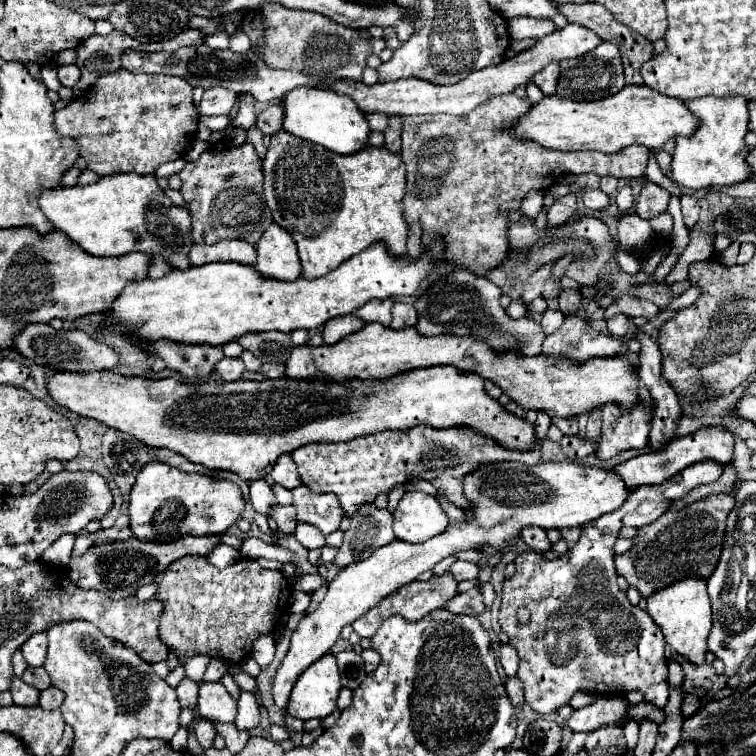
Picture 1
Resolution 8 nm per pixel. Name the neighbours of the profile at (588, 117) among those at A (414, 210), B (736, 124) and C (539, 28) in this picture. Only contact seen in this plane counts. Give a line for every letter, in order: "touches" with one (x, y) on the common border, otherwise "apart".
A: touches (565, 150)
B: touches (695, 119)
C: apart

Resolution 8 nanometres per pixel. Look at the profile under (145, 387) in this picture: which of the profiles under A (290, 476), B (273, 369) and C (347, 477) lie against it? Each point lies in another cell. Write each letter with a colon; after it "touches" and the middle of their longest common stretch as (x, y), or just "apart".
A: touches (277, 458)
B: touches (274, 379)
C: touches (431, 427)

